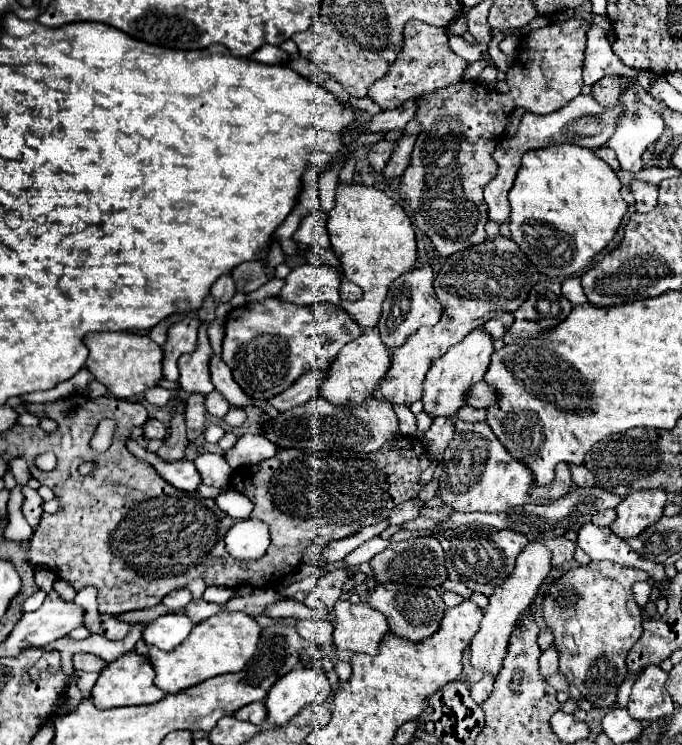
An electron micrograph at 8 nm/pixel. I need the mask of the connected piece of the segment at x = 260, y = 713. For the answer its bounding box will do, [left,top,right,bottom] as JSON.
[235,701,265,727]

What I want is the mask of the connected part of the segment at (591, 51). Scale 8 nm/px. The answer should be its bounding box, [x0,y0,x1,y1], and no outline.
[583,23,637,85]

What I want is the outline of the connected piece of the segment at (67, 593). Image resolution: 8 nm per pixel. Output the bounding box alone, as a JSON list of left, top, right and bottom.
[53,578,76,601]

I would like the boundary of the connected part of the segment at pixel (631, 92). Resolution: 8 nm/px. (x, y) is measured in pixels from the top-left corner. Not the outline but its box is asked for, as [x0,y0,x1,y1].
[607,83,665,173]

